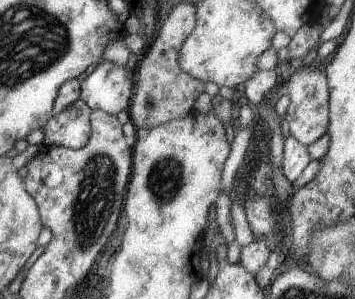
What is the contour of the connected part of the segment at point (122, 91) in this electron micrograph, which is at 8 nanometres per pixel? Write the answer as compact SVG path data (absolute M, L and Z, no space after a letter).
M111 62L100 65L81 83L80 100L90 110L118 114L128 109L133 95L133 74L127 67Z

